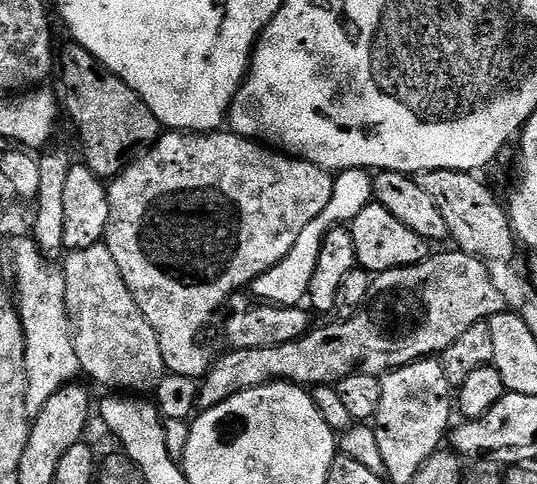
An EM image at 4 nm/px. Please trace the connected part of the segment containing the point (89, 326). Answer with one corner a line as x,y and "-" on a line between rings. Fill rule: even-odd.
106,244
72,249
66,257
67,262
62,262
61,265
65,279
65,307
71,321
71,335
75,338
80,370
84,374
88,373
97,384
108,385
111,388
108,390
111,391
134,391
143,395
155,390
165,372
161,359
161,343
157,343
153,327
149,327
145,315
141,315
125,279
121,279
121,271
117,268
113,255
109,255

